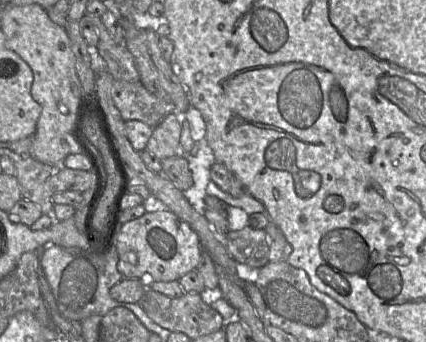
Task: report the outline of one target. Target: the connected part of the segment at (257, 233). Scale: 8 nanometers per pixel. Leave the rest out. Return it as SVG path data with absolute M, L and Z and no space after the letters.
M246 226L241 230L229 231L225 235L225 246L239 264L260 269L270 262L268 236L264 229Z

